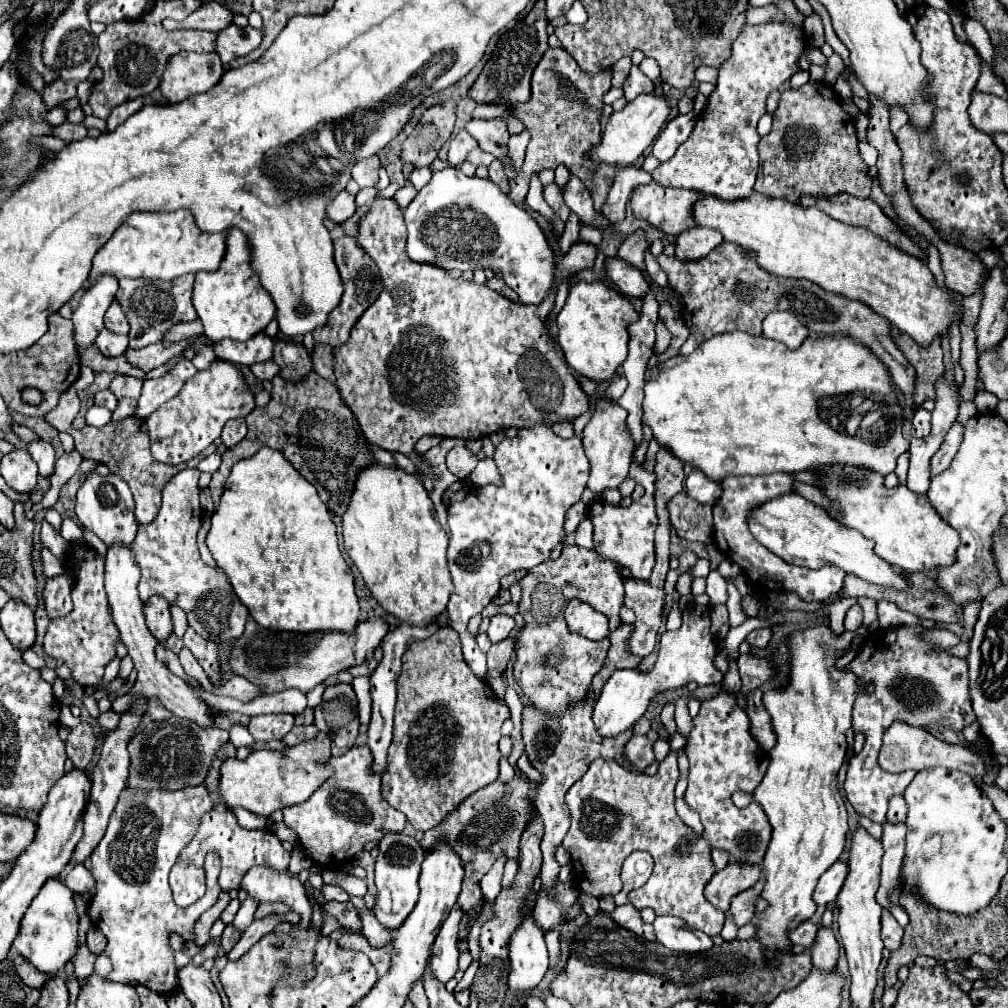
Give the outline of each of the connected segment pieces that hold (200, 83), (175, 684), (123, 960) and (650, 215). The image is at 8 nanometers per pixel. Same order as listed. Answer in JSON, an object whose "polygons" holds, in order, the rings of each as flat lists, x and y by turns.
{"polygons":[[[180,51,166,63,160,91,168,103,180,103,192,95,206,93,222,77,224,67,216,53]],[[114,543,108,547,108,553,106,553,106,573,104,573,104,579,106,579,106,595,108,595,108,601,110,601,110,607,112,607,112,615,114,615,114,623,118,625,120,629,120,635,122,635,122,643,126,645,128,649,128,655,132,657,134,661,134,667,138,671,138,679,134,683,134,687,130,689,130,693,126,695,118,695,114,701,112,701,112,711,116,711,118,715,124,715,126,709,128,709,128,703,138,697,138,695,144,695,148,699,160,699,164,703,164,707,168,707,174,715,178,717,186,717,186,719,192,719,204,727,210,727,212,721,208,719,208,713,210,713,210,707,200,701,194,691,176,675,172,675,168,671,168,667,164,663,160,663,154,655,154,649,158,645,156,637,152,637,152,633,148,631,146,627,146,621,144,621,144,613,142,613,142,601,138,597,138,579,140,579,140,567,136,563,136,557,130,549,130,545,124,545,124,543]],[[204,785,180,791,136,793,134,789,124,789,120,793,120,801,110,817,108,829,96,847,96,853,90,857,90,871,96,879,96,895,90,901,88,917,92,919,94,913,96,927,108,939,104,951,114,965,114,971,108,975,110,981,132,985,140,983,162,995,178,989,174,953,168,945,168,933,174,931,174,925,192,925,200,913,216,903,222,891,218,885,220,861,216,855,206,857,208,891,198,903,184,909,172,901,168,873,182,849,196,835,202,815,212,809,214,801,214,795,210,795]],[[654,181,648,183,648,185,638,185,634,191,632,191,632,197,630,197,630,207,634,211,634,215,638,219,644,219,644,221,650,221,654,227,658,227,660,231,664,233,670,233,670,235,678,235,682,233,684,229,688,227,694,227,694,221,692,221,692,205,696,203,696,199,700,197,700,193,696,191,682,191,682,189,662,189,660,185,656,185]]]}

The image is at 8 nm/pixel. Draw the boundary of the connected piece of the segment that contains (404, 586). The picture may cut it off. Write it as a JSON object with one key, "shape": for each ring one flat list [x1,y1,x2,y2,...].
{"shape":[[372,463,360,469,354,481,350,505,342,515,342,535,346,553,362,573,364,583,368,585,372,597,388,613,392,613,404,623,424,627,446,609,448,597,452,593,452,579,446,569,448,537,440,521,436,519,434,503,418,477,400,467,386,467,382,463]]}

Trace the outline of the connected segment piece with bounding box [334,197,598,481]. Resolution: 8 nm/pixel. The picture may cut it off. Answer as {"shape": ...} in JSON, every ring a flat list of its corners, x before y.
{"shape":[[376,197,370,211,362,217,360,225,358,225,358,245,362,247,362,251,378,265,380,269,380,277,382,277,382,287,384,291,380,293,380,297,362,313,362,317,356,321,356,325,352,327,350,331,350,337,348,341,334,349,334,375,336,375,336,387,340,391,340,397,342,401,346,403,346,407,354,413,354,417,358,419,358,425,364,433,364,437,378,445,378,447,384,447,388,451,400,451,404,453,408,459,412,459,412,463,416,465,418,473,430,481,436,481,436,475,434,475,434,469,432,465,428,463,428,459,420,453,416,453,416,441,424,435,440,435,440,437,462,437,462,439,482,439,482,437,488,437,500,429,506,429,506,427,516,427,516,429,522,429,522,427,532,427,534,423,548,423,552,425,554,421,558,419,576,419,578,415,582,415,586,409,588,409,588,395,580,389,574,373,568,369,562,353,558,351,558,345,556,341,550,341,548,335,546,335,546,327,544,327,544,319,548,317,550,309,554,307,554,297,556,297,556,291,558,291,558,285,562,283,562,279,570,279,570,275,574,275,576,271,582,271,582,269,590,269,596,261,596,255,598,255,598,249,592,245,592,243,576,243,572,245,572,249,568,251,568,255,564,255,558,263,556,263,556,269,554,269,554,291,550,291,544,301,540,305,522,305,522,303,512,303,510,299,504,299,502,295,498,295,496,291,488,289,486,285,476,285,472,281,464,281,464,279,454,279,448,271,440,269,440,267,432,267,432,265,418,265,414,261,408,261,408,255,406,255,406,229,404,229,404,217,402,217,402,209,396,205,394,199,386,199,386,197]]}

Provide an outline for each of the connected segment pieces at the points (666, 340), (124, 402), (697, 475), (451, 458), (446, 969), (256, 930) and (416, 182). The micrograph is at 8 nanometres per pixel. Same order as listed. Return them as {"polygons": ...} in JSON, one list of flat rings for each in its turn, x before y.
{"polygons":[[[658,321,656,323,656,345,654,345,654,353,664,353,666,347,670,345,670,339,672,339,670,331,666,329,666,325,662,321]],[[128,397,120,399,118,401,118,407,112,413,112,421,122,421,126,417,132,417,136,413,136,405,138,405,136,399,128,399]],[[692,469,686,477,686,495,702,504,715,505,722,495,720,483,708,479,702,471]],[[464,445,452,447,452,449,448,451,448,455,446,455,446,467,448,467,448,471,454,473,458,479,468,477,468,475,474,471,476,465,478,465,478,457,476,457,470,449,466,449]],[[456,903,448,915,448,919,444,921,434,945,432,945,432,973,438,981,446,983,454,977,454,973,458,971,458,931,460,931,460,923,462,923,462,909]],[[262,917,262,919,256,919,246,931,244,935,240,937,240,941,236,943,236,947,228,953,228,959,234,961,238,957,242,957,258,939,262,939,266,933,270,933,274,927,276,927,276,917]],[[420,167,420,169,414,169,410,173,410,183,416,187,416,189,422,189,432,177,432,171,428,167]]]}

